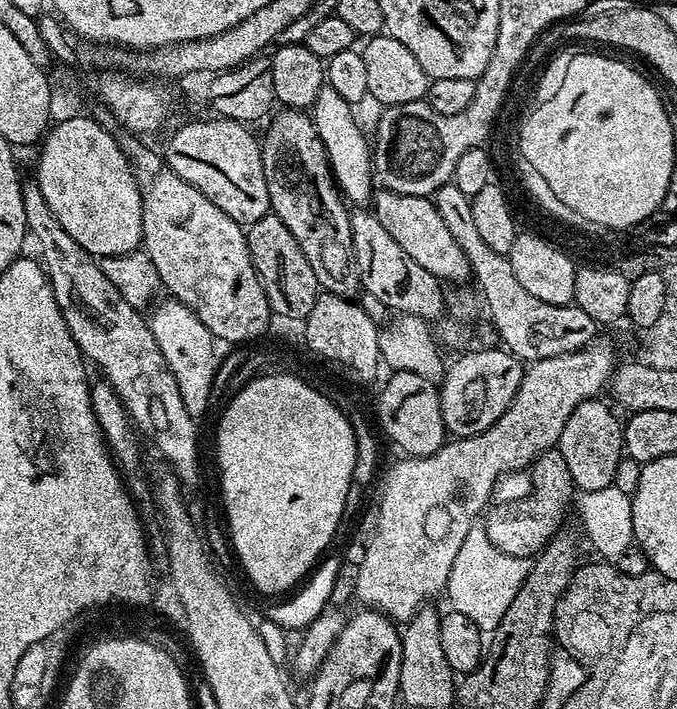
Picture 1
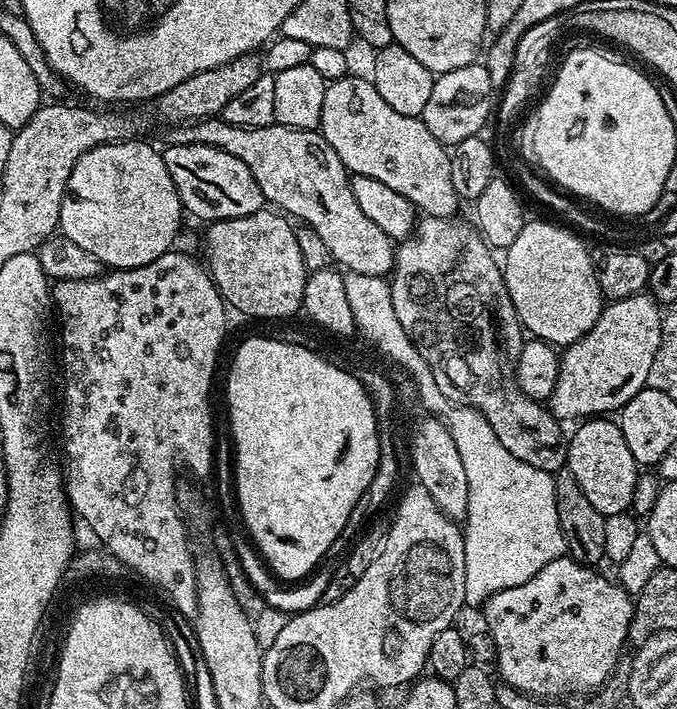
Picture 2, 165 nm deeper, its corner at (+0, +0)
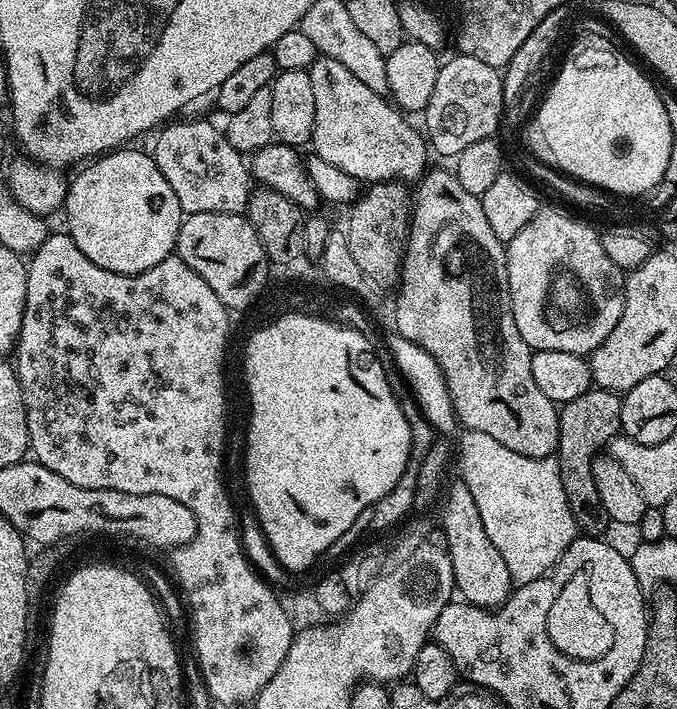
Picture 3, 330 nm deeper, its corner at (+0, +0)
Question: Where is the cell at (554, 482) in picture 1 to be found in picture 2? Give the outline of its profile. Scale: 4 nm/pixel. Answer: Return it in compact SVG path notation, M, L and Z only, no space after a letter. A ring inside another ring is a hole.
M421 215L412 235L399 241L396 266L390 273L394 314L398 314L402 330L410 334L414 346L418 346L418 354L426 358L426 366L430 366L445 394L450 393L453 401L467 408L483 412L494 434L498 434L498 442L502 442L514 458L522 458L522 462L530 462L530 466L538 470L555 474L568 462L566 432L560 429L563 428L561 421L541 401L530 398L518 386L516 367L526 343L525 329L514 310L514 302L510 302L501 261L492 257L495 255L475 223L468 221L467 224L460 219Z

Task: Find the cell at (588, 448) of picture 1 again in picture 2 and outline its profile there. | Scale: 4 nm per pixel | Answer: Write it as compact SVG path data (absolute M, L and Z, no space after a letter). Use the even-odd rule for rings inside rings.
M588 418L577 423L575 428L576 433L567 437L567 470L598 513L605 517L628 512L632 507L634 486L641 469L634 454L630 454L630 446L626 446L626 438L622 438L619 423L612 418Z

